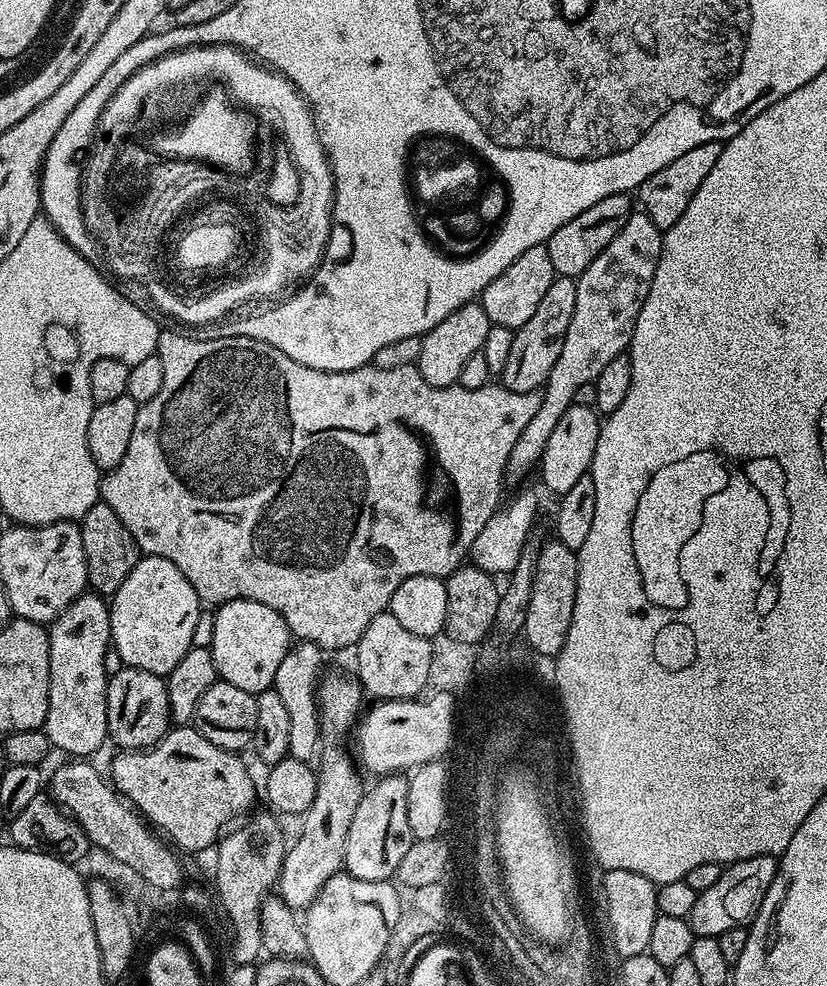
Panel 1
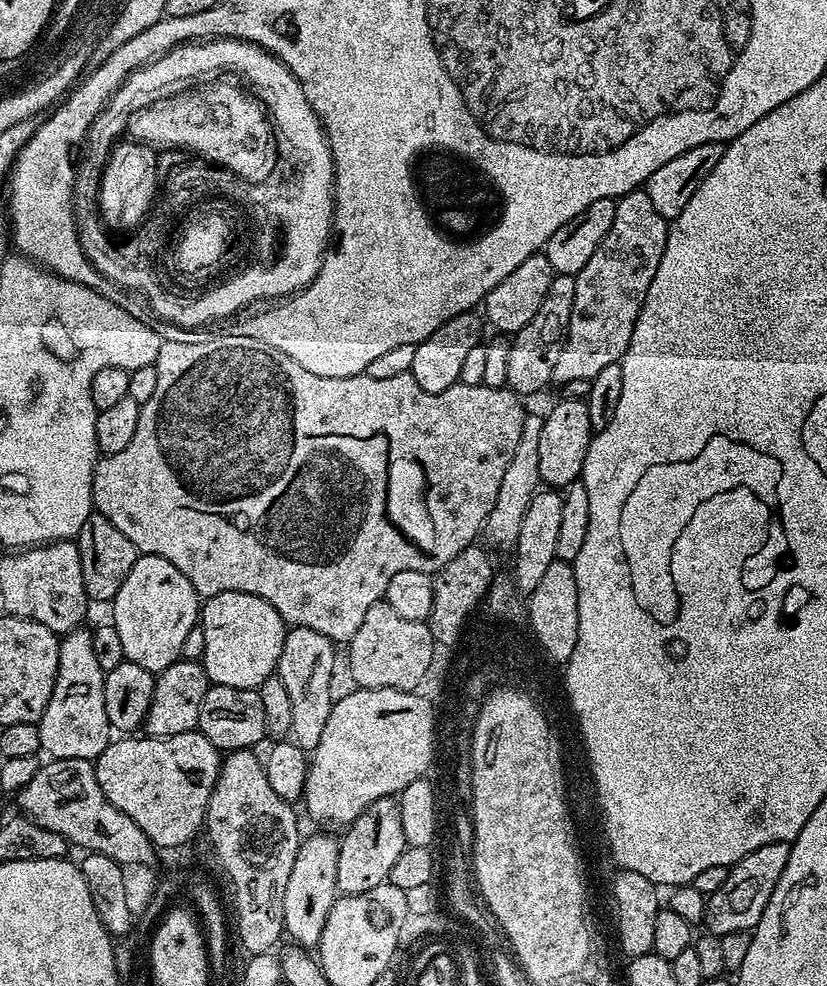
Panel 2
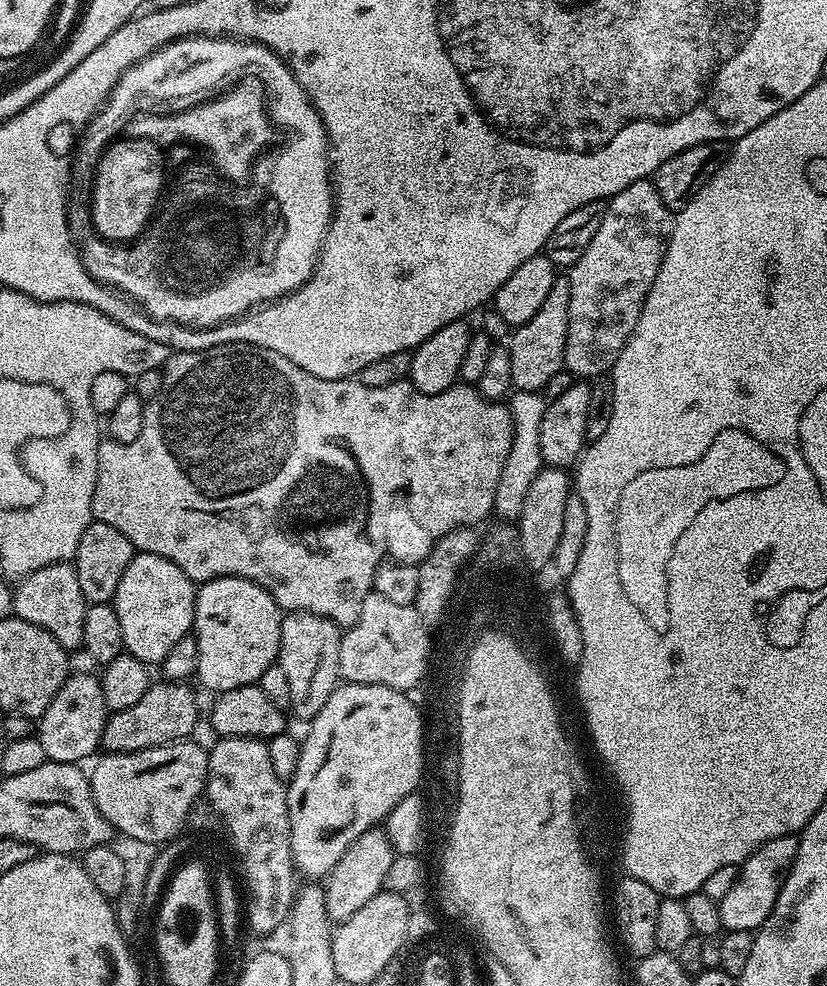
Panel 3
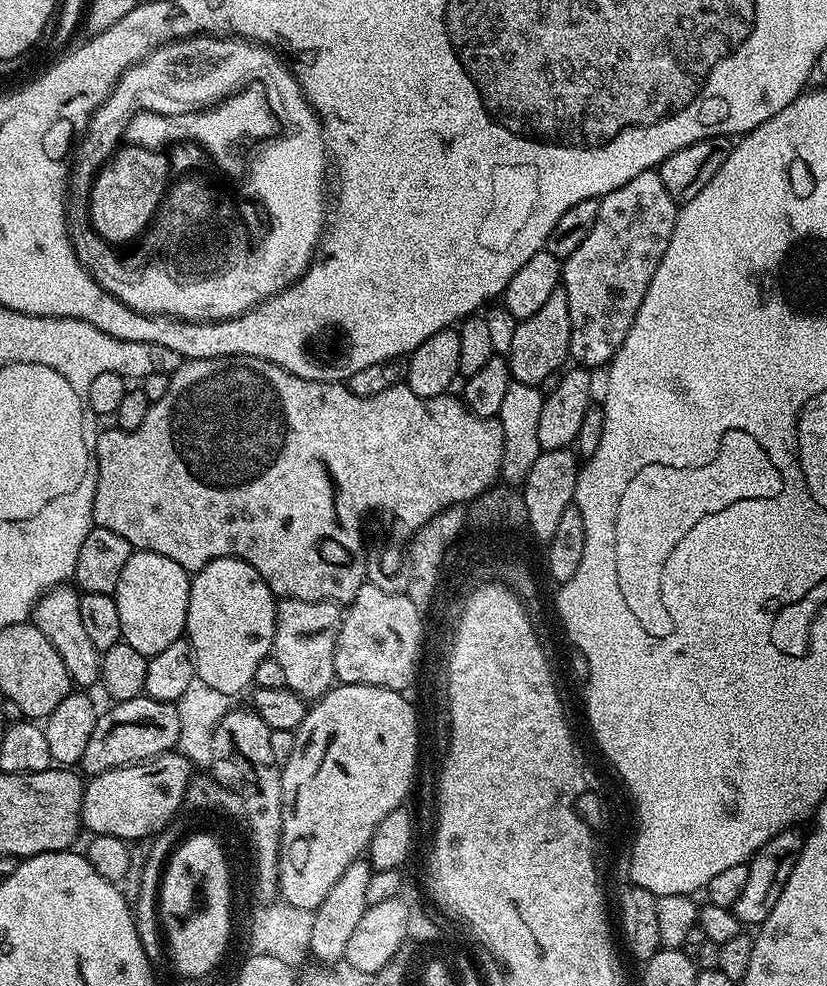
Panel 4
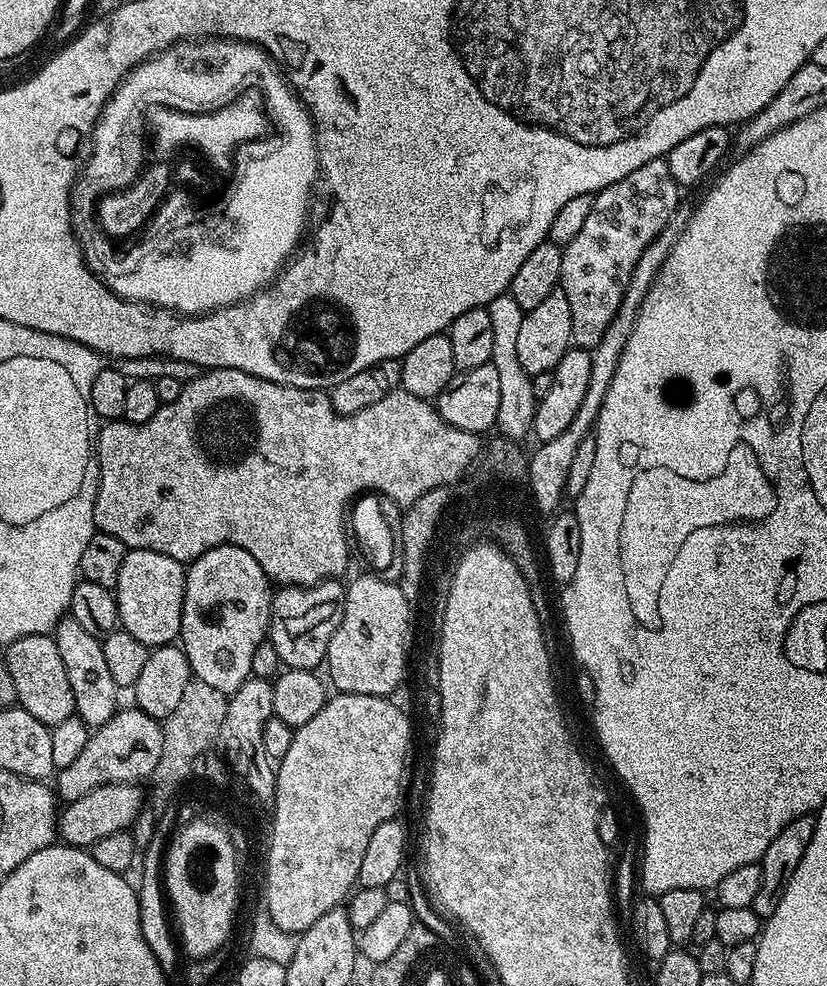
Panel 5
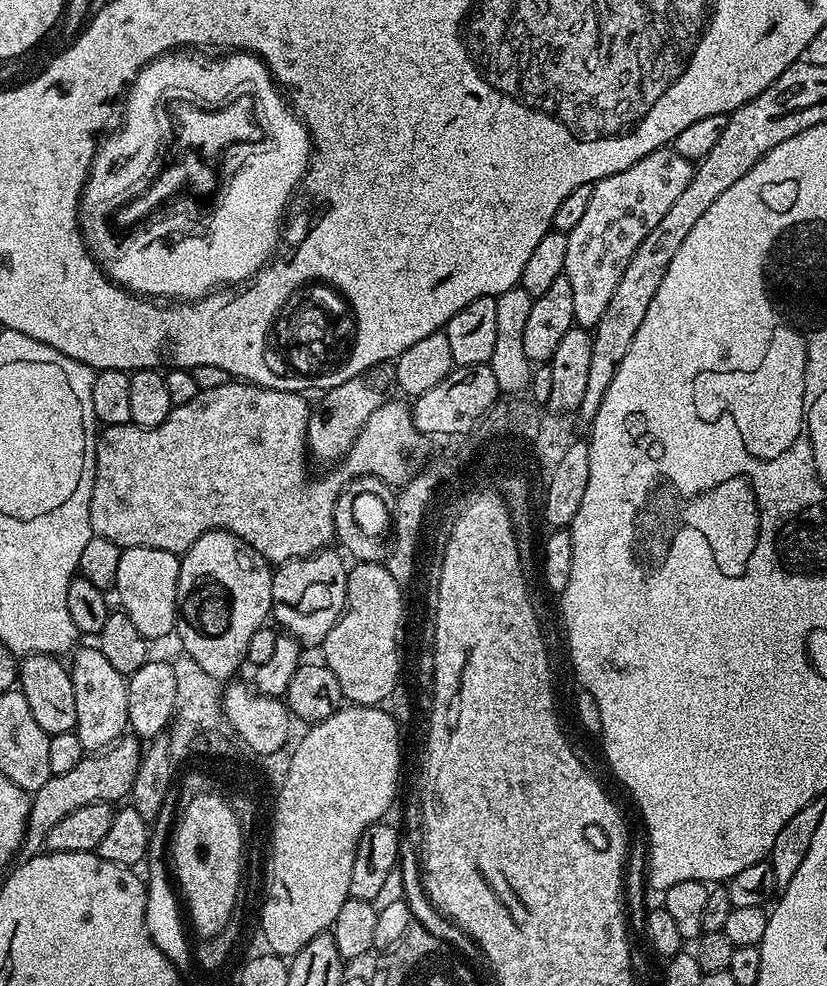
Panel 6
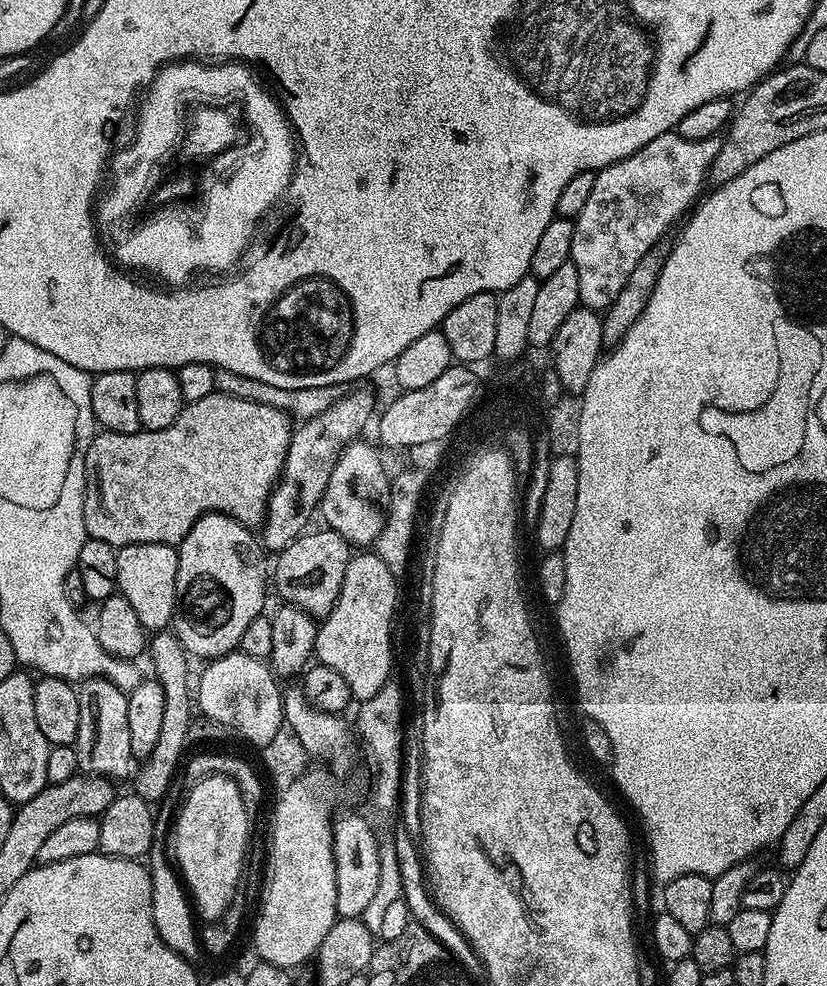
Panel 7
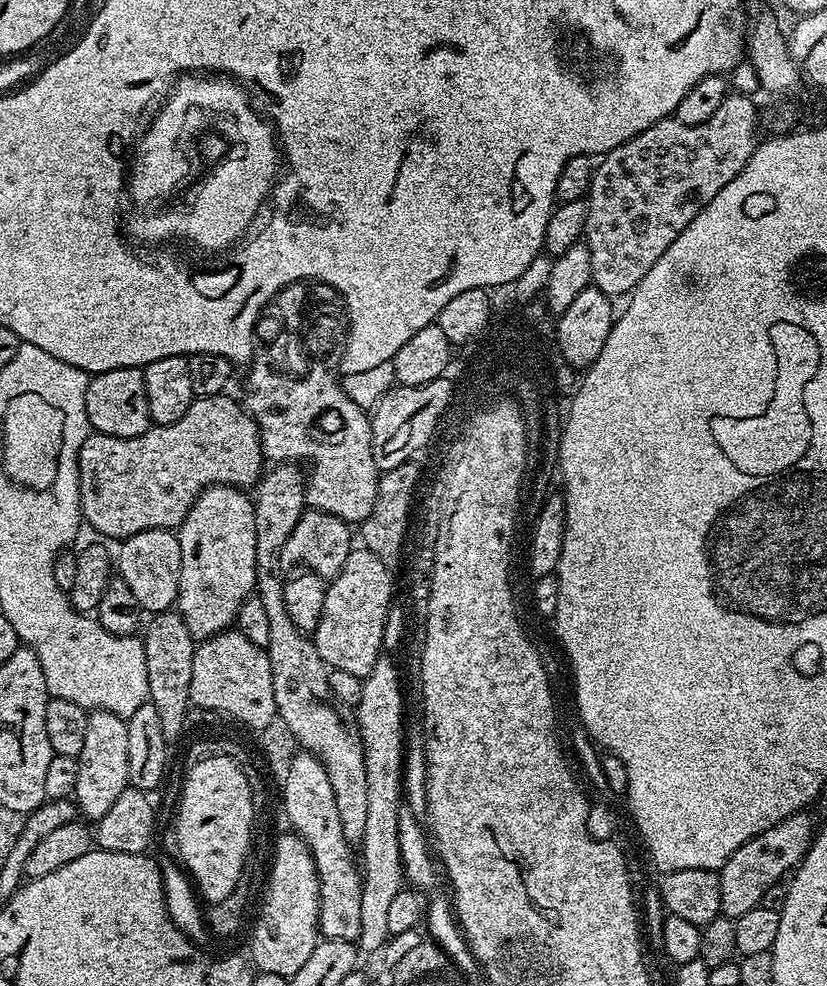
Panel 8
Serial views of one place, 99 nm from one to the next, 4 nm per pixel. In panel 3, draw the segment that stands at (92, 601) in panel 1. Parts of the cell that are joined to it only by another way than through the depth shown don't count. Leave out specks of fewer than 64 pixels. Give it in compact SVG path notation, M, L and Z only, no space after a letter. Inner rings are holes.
M73 671L38 721L38 735L48 760L53 764L80 764L87 756L95 757L109 715L99 675Z

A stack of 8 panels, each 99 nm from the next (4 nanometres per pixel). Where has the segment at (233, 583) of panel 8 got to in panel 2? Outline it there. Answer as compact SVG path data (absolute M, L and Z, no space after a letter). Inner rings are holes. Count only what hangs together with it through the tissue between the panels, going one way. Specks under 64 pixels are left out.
M223 592L203 601L198 622L202 626L202 634L206 634L206 650L202 663L212 684L259 689L266 678L274 675L282 654L286 622L280 617L278 610L270 606L270 602L254 594Z

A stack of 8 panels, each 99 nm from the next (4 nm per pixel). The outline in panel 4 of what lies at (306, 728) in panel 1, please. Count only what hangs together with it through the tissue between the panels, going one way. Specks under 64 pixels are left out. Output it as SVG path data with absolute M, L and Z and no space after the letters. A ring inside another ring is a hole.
M281 599L276 605L272 655L286 673L286 687L305 702L319 700L333 687L336 680L334 646L338 642L341 619L341 605L330 600Z

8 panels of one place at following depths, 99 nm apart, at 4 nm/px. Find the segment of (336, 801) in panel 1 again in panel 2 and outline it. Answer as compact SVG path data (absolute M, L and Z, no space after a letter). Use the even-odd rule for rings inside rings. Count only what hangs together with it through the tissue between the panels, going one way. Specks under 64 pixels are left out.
M320 830L317 836L312 836L309 840L307 837L301 843L298 858L294 858L294 870L290 870L290 878L286 882L286 899L282 905L287 939L307 950L319 945L326 918L338 898L336 879L340 842L335 835L327 836L324 832L327 831Z

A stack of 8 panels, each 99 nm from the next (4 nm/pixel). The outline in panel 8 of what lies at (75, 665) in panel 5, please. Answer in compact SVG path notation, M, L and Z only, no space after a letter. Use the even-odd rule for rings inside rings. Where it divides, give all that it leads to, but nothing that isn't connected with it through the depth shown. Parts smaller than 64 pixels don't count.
M99 710L88 712L86 746L82 746L82 754L78 757L78 786L74 797L79 815L85 821L100 820L102 814L114 806L115 800L122 795L122 790L130 787L126 762L127 729L128 721L125 717Z

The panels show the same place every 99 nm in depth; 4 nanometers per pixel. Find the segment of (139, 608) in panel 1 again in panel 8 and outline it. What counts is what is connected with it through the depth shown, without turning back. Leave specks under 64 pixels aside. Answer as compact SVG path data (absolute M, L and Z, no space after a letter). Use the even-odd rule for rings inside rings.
M170 528L142 530L125 538L119 548L120 556L118 552L114 560L119 579L124 580L126 586L130 586L141 609L148 614L169 611L176 602L178 578L182 570L182 546L179 535Z

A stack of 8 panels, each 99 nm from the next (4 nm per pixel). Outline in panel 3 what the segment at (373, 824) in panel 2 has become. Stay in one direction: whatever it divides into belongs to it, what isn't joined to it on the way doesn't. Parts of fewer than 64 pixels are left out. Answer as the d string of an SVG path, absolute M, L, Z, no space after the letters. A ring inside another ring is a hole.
M380 826L366 830L352 843L350 850L346 850L342 858L338 858L338 866L334 866L334 870L328 873L322 884L329 921L339 922L350 918L350 914L362 910L362 906L366 906L370 898L382 891L393 855L388 833Z

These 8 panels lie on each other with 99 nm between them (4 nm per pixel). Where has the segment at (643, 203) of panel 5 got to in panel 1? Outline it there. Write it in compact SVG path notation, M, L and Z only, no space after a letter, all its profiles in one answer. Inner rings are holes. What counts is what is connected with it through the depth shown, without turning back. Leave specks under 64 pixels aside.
M633 210L630 218L626 218L626 226L614 234L614 238L586 266L581 276L575 277L578 298L574 301L574 318L570 318L570 326L566 330L566 338L562 342L562 354L558 354L558 362L554 362L554 370L550 370L548 380L542 389L542 402L570 402L574 404L574 394L586 383L595 383L598 374L609 362L625 355L629 351L634 334L634 326L638 322L638 314L642 310L642 302L646 302L646 294L650 294L650 282L654 282L654 270L658 266L658 258L662 254L664 237L662 229L650 222L643 210Z

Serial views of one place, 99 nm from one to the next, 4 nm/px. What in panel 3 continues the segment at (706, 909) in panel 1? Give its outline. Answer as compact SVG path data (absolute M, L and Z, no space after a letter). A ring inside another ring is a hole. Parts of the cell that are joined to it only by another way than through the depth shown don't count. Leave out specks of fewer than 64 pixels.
M783 836L782 838L770 838L750 858L746 858L739 865L734 886L726 894L726 898L719 900L720 913L722 914L722 926L725 930L746 930L755 933L770 918L774 910L774 902L778 902L778 894L784 885L784 879L788 877L788 871L794 866L794 858L798 858L798 839L796 836Z

